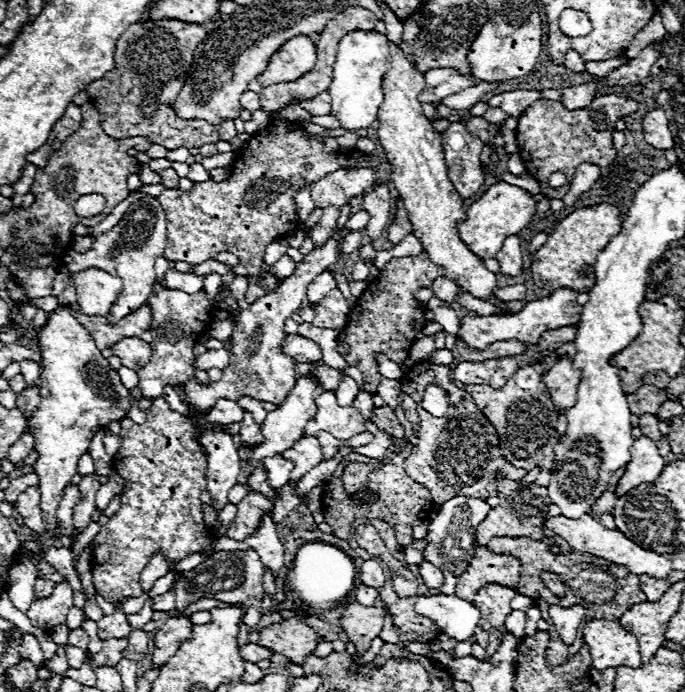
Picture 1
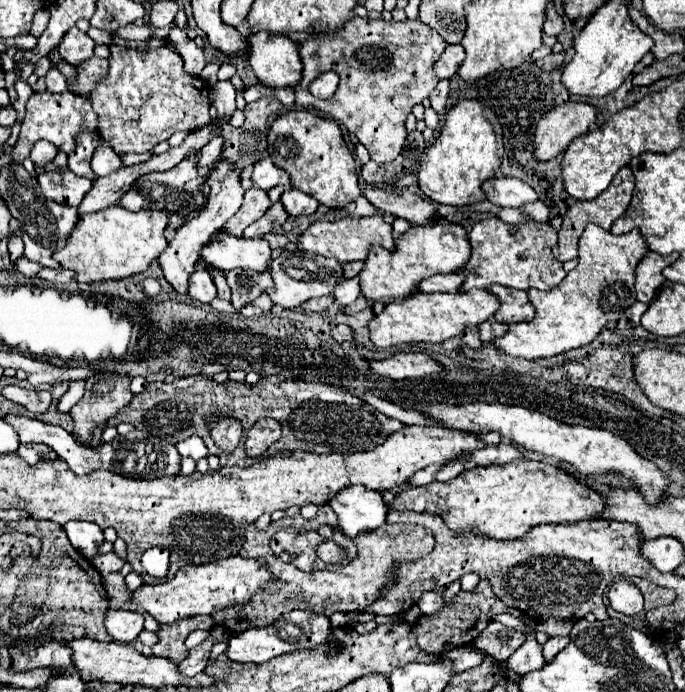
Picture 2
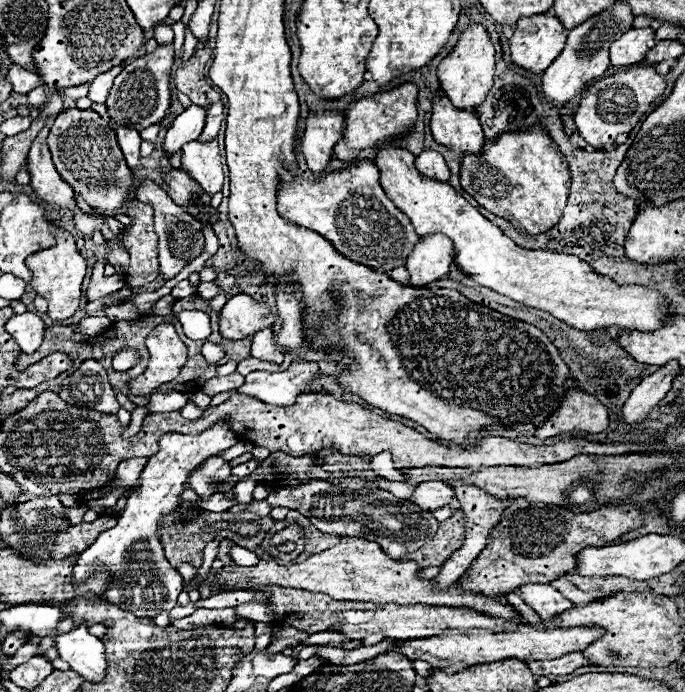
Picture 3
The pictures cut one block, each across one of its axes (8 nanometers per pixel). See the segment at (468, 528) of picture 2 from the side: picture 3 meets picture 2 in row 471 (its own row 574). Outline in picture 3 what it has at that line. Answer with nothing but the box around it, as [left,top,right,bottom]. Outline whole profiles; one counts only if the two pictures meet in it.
[458,504,642,596]

